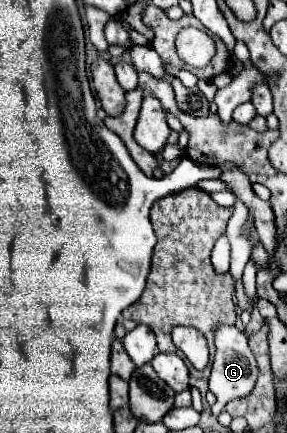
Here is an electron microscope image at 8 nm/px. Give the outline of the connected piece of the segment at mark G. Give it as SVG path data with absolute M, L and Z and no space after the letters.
M217 326L215 346L217 346L217 354L215 354L211 376L209 376L209 390L217 396L217 402L211 406L213 416L219 416L219 412L223 412L223 408L229 400L249 396L249 392L255 386L259 368L257 368L253 352L247 344L247 336L243 332L239 332L235 326Z

